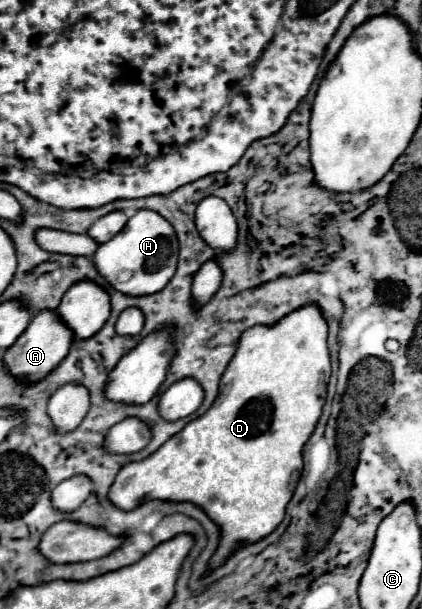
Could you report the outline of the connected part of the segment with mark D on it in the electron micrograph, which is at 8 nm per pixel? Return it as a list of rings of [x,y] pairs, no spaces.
[[[314,304],[290,312],[274,326],[248,328],[240,336],[236,354],[220,378],[218,398],[208,412],[186,424],[182,432],[174,434],[146,460],[126,464],[108,492],[110,504],[124,512],[134,510],[148,500],[196,504],[220,528],[220,544],[208,560],[206,574],[222,566],[242,546],[268,536],[284,518],[286,504],[290,502],[302,472],[302,446],[314,432],[322,414],[330,378],[326,336],[326,320],[322,320],[322,314]]]

